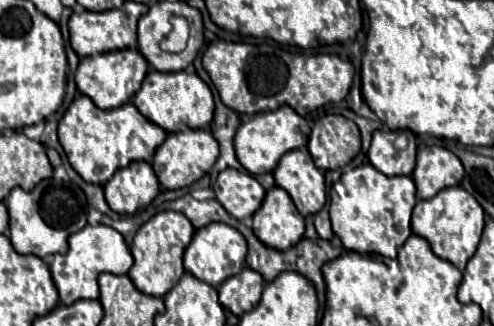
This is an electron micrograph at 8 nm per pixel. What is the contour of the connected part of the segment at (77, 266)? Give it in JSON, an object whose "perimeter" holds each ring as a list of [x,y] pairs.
{"perimeter":[[[85,226],[83,230],[75,232],[69,236],[69,252],[67,254],[55,254],[49,268],[53,282],[59,290],[59,300],[61,304],[69,306],[77,300],[85,298],[99,298],[99,286],[97,286],[97,276],[101,272],[111,272],[111,274],[127,274],[133,264],[133,256],[123,240],[123,236],[113,230],[111,226]]]}

